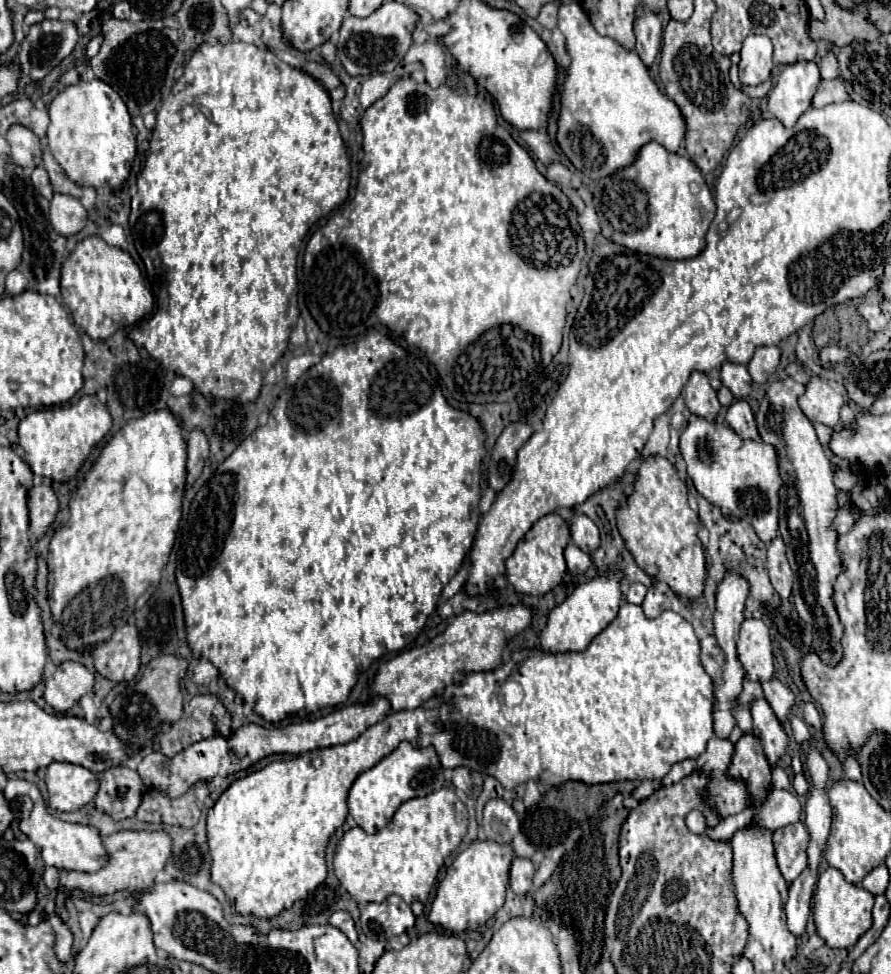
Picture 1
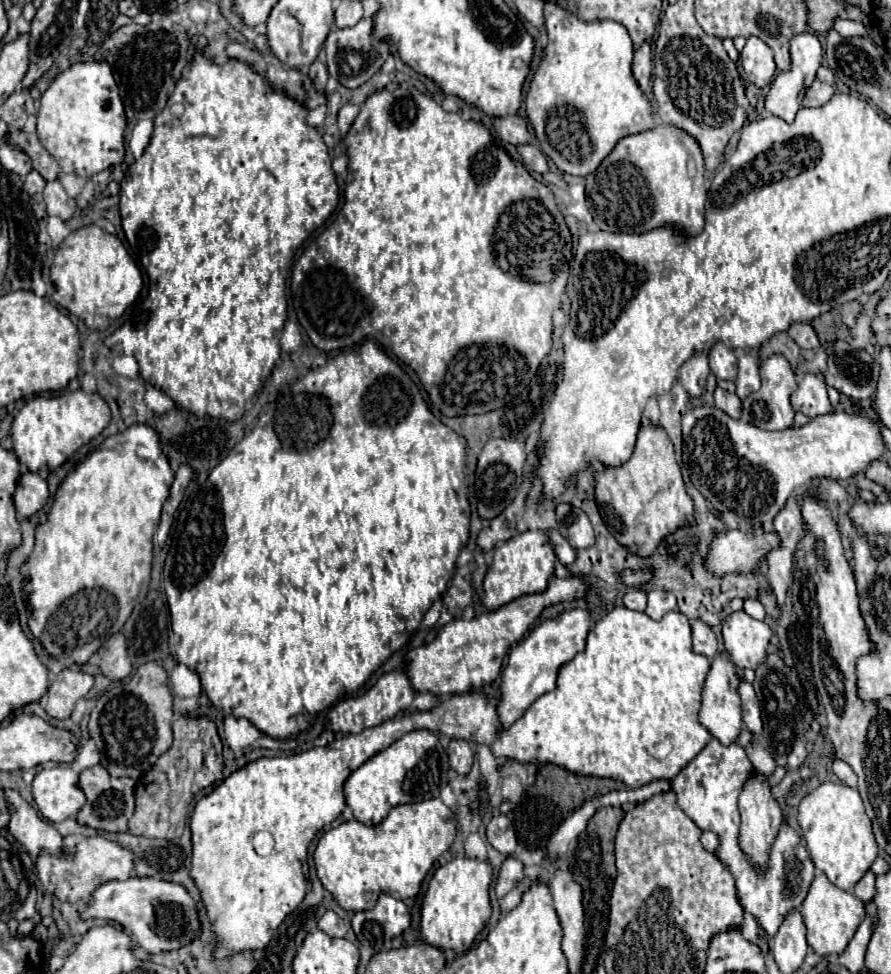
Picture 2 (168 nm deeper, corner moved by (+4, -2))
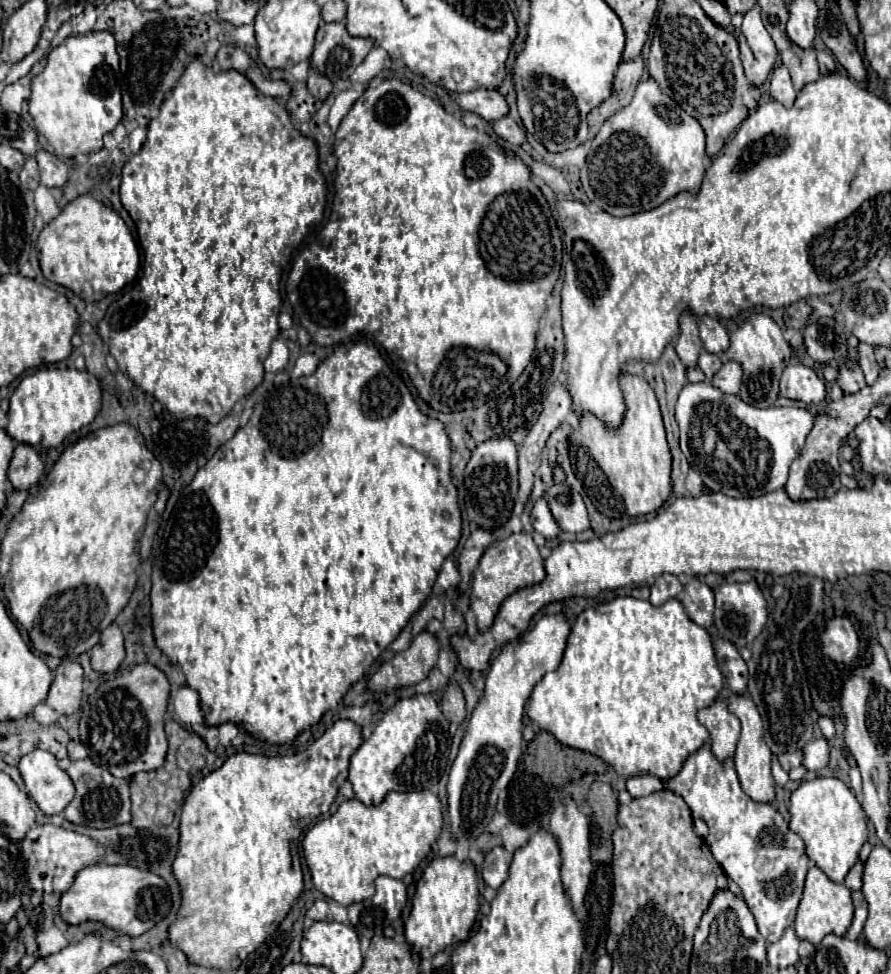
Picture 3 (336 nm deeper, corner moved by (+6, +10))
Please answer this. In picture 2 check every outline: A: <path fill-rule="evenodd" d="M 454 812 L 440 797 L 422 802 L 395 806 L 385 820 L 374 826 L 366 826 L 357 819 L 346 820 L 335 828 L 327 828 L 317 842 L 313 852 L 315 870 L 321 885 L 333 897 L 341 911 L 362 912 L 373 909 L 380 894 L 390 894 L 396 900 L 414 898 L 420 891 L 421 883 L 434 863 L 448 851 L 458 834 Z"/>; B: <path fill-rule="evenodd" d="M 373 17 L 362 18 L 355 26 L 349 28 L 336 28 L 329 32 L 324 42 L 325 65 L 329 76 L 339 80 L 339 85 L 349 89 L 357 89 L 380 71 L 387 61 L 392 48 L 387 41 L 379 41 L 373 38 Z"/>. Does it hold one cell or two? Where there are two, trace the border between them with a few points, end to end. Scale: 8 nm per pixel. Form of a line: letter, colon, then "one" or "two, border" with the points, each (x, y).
A: one
B: one

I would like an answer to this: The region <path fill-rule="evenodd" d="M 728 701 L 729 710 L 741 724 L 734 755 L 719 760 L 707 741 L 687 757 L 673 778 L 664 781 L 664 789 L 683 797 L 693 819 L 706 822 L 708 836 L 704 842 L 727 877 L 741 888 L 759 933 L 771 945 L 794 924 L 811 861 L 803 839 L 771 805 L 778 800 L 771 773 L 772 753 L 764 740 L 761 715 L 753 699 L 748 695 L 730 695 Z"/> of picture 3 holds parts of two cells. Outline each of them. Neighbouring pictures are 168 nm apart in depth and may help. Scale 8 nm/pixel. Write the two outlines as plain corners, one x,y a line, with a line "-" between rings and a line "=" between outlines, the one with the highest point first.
730,695
728,701
729,710
737,716
741,724
740,736
738,737
735,753
732,756
741,789
753,802
771,805
772,802
778,800
775,797
775,791
778,792
778,789
771,773
772,753
764,740
761,715
759,715
753,699
750,699
748,695
=
710,741
687,757
681,770
673,778
664,781
664,789
683,797
691,809
693,819
706,822
708,836
704,838
704,842
711,849
713,857
721,865
727,877
741,888
744,902
755,918
759,933
768,945
779,940
782,932
794,924
807,871
811,867
803,839
791,830
788,821
781,816
778,809
769,804
755,803
744,794
735,770
734,759
716,758
711,750

